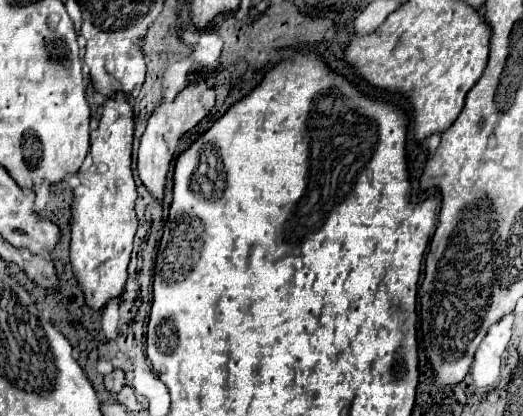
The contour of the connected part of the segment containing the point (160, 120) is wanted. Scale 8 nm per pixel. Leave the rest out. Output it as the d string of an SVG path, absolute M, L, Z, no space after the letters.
M196 80L196 82L188 84L184 90L180 90L172 102L162 100L150 114L146 130L140 140L140 148L138 148L138 174L140 174L140 180L144 182L144 186L158 200L162 200L162 196L164 196L166 176L170 170L170 162L176 154L180 136L184 132L190 132L212 110L212 106L214 106L214 88L206 80Z

